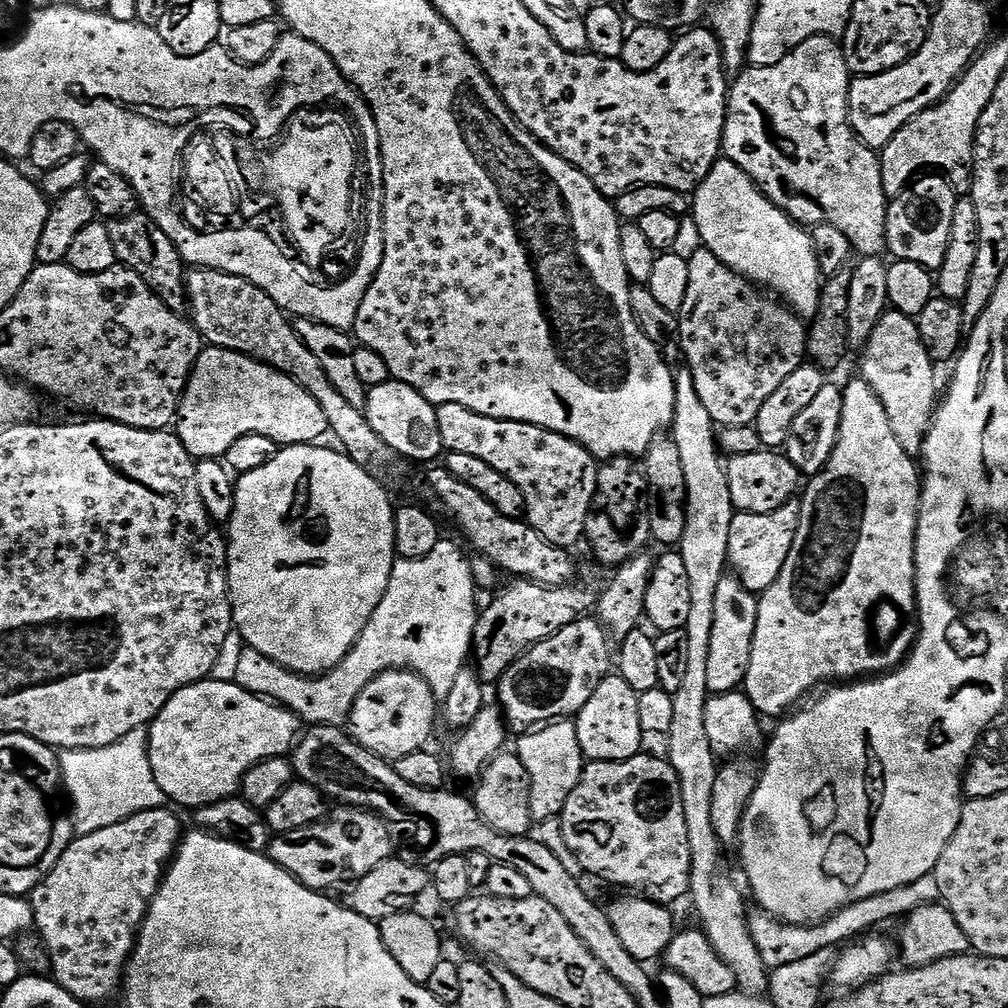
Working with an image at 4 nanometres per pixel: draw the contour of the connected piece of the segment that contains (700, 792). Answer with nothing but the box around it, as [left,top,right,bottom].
[666,370,770,997]

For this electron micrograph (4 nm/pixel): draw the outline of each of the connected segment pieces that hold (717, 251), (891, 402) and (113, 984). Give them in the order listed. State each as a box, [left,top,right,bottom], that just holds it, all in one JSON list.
[[690,160,822,316],[859,312,938,457],[30,806,182,1006]]

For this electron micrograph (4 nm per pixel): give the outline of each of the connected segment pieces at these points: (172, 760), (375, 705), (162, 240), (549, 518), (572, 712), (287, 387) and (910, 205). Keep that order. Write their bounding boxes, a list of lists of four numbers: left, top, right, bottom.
[[147,678,302,810],[346,672,438,762],[107,210,188,313],[436,404,598,549],[498,618,614,734],[174,346,329,460],[886,174,958,270]]

